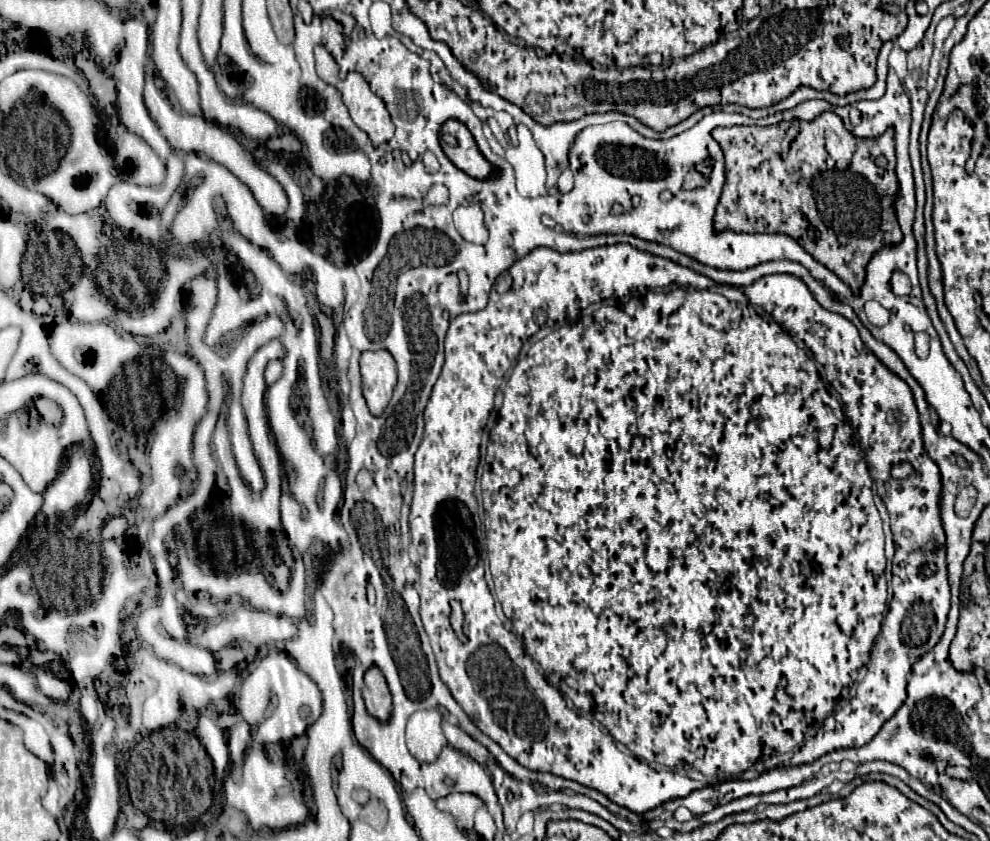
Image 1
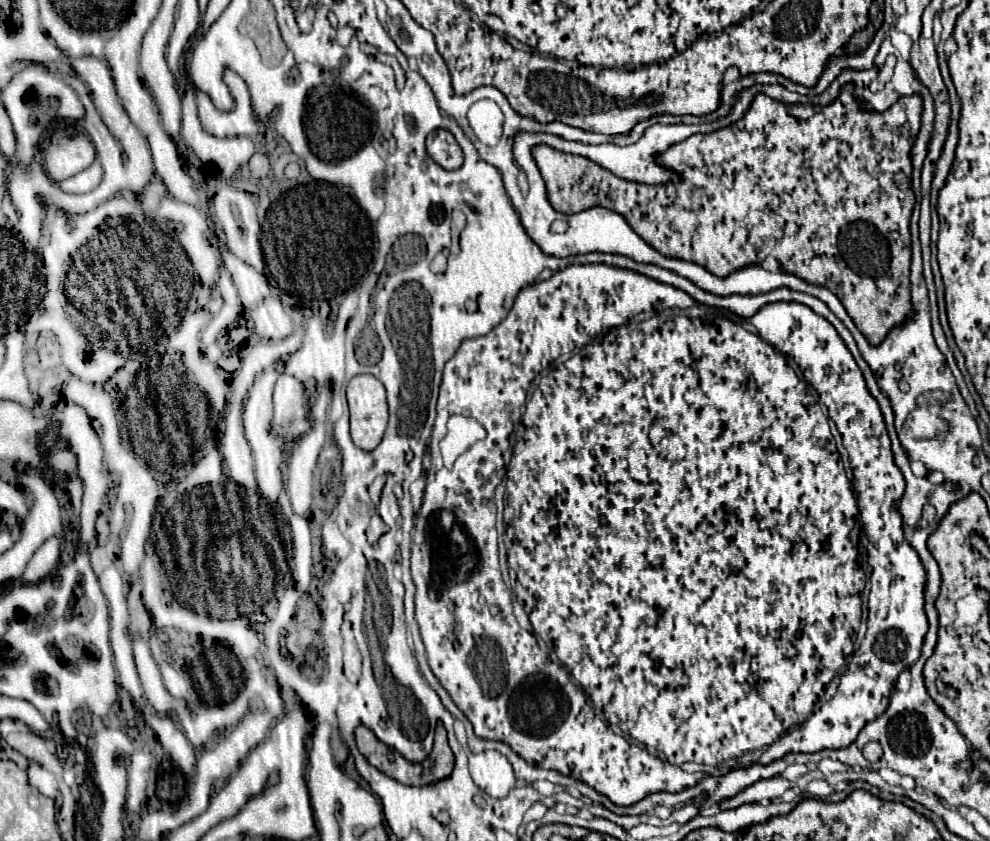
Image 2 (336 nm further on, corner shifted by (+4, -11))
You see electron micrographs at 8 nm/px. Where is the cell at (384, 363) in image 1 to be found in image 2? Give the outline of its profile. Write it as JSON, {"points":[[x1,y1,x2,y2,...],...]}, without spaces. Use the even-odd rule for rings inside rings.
{"points":[[355,375,347,383,353,443,365,451,375,449,387,427,385,387,375,375]]}

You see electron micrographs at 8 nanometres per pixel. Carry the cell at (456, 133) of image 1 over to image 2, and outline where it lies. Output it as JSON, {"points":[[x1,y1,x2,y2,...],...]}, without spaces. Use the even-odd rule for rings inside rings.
{"points":[[437,129,427,137,427,153,443,169,459,169,463,165,463,151,447,129]]}

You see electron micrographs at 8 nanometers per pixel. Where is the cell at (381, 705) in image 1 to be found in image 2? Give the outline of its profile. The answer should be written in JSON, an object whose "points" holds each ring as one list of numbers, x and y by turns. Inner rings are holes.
{"points":[[359,725,359,727,355,729,355,737,357,737,357,747,359,747,359,751,367,757,367,761,369,761,373,767,377,767,379,771,383,771,385,775,393,777,395,781,399,781,399,783,403,783,403,785,429,785,429,783,435,783,435,781,439,781,439,779,449,777,449,773,453,771,453,753,451,753,451,749,449,749,449,745,447,745,447,733,445,733,445,729,439,729,439,731,441,731,441,739,435,741,435,747,433,747,431,755,429,755,423,763,411,763,411,761,407,761,407,759,405,759,401,753,397,753,395,749,383,745,383,743,375,737,375,733,371,733,371,729,367,729,365,725]]}

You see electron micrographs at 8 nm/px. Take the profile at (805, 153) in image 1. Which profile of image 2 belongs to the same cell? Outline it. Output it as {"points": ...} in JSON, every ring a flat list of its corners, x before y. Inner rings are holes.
{"points":[[847,85,841,91,841,97,835,99,829,107,819,107,815,109,815,115,807,121,797,121,793,117,789,117,787,113,787,105,773,101,765,95,757,95,751,109,745,113,745,117,737,123,733,123,731,127,719,129,715,133,697,133,693,137,689,137,687,141,675,143,671,145,663,155,657,157,657,161,661,165,667,165,671,169,675,169,681,175,681,183,667,183,667,185,643,185,643,183,631,183,625,179,619,179,615,175,611,175,611,171,595,165,593,161,579,157,579,155,567,155,561,151,555,151,547,145,535,147,533,149,533,157,539,163,539,171,545,179,547,185,547,193,549,193,549,201,551,205,561,211,561,213,579,213,583,209,601,205,607,207,619,215,625,217,625,221,631,225,631,229,643,239,647,241,653,249,657,249,659,253,663,253,665,257,677,257,677,259,685,259,685,261,693,261,701,267,705,267,707,271,711,271,717,277,725,277,735,269,741,269,749,263,761,263,767,255,773,255,775,259,781,261,783,269,789,273,795,273,797,277,803,277,807,283,815,283,815,285,823,285,827,289,831,289,841,301,843,307,847,309,849,317,855,321,857,329,867,337,867,341,871,345,879,345,885,335,889,333,891,327,895,327,897,323,901,323,911,311,911,299,909,299,909,265,911,265,911,239,909,239,909,217,911,217,911,209,915,203,911,185,909,185,909,177,911,177,911,159,909,159,909,149,915,141,915,135,921,127,921,97,919,95,909,95,909,97,901,97,895,105,891,105,887,111,883,113,865,113,859,109,857,101,853,99,853,87]]}

